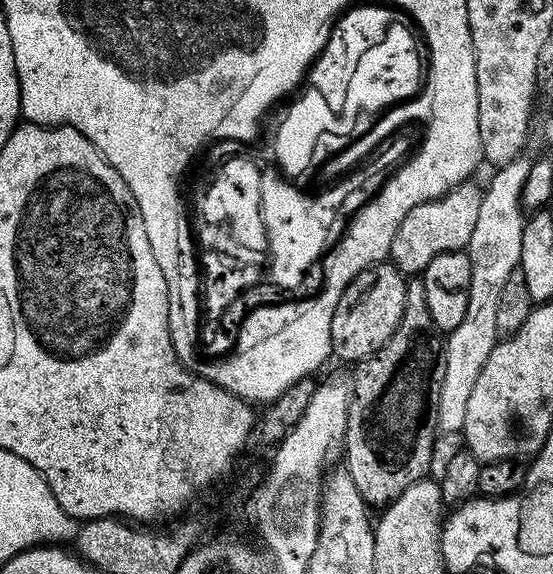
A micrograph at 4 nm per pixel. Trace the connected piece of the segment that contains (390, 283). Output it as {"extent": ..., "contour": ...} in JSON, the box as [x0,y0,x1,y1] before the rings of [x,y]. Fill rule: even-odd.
{"extent":[330,261,408,363],"contour":[[[391,261],[375,263],[355,275],[334,307],[334,317],[330,317],[332,355],[348,363],[355,359],[366,361],[380,346],[386,345],[402,321],[408,282]]]}

